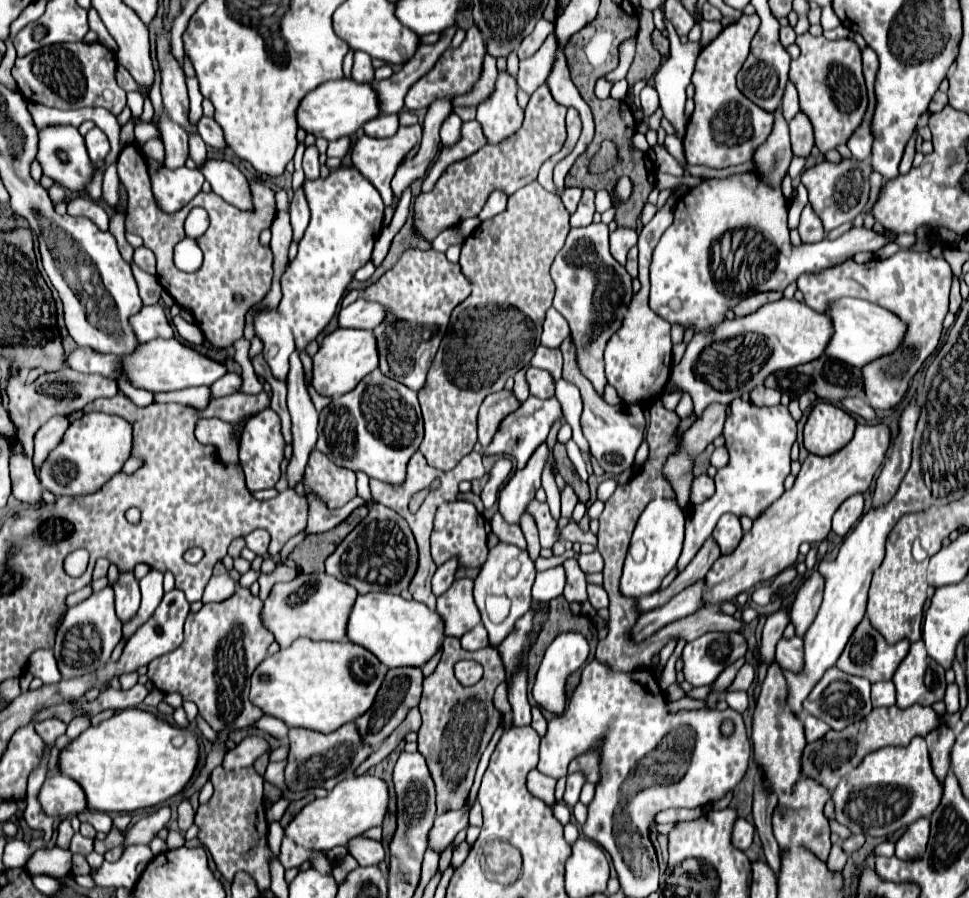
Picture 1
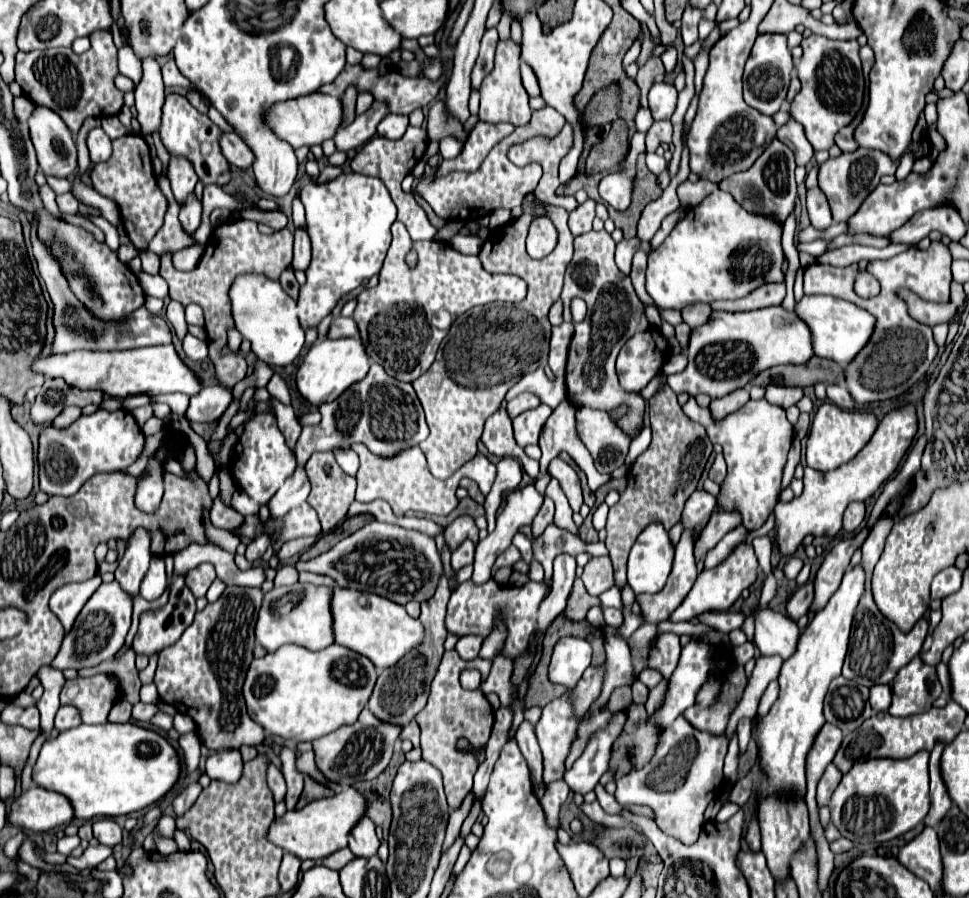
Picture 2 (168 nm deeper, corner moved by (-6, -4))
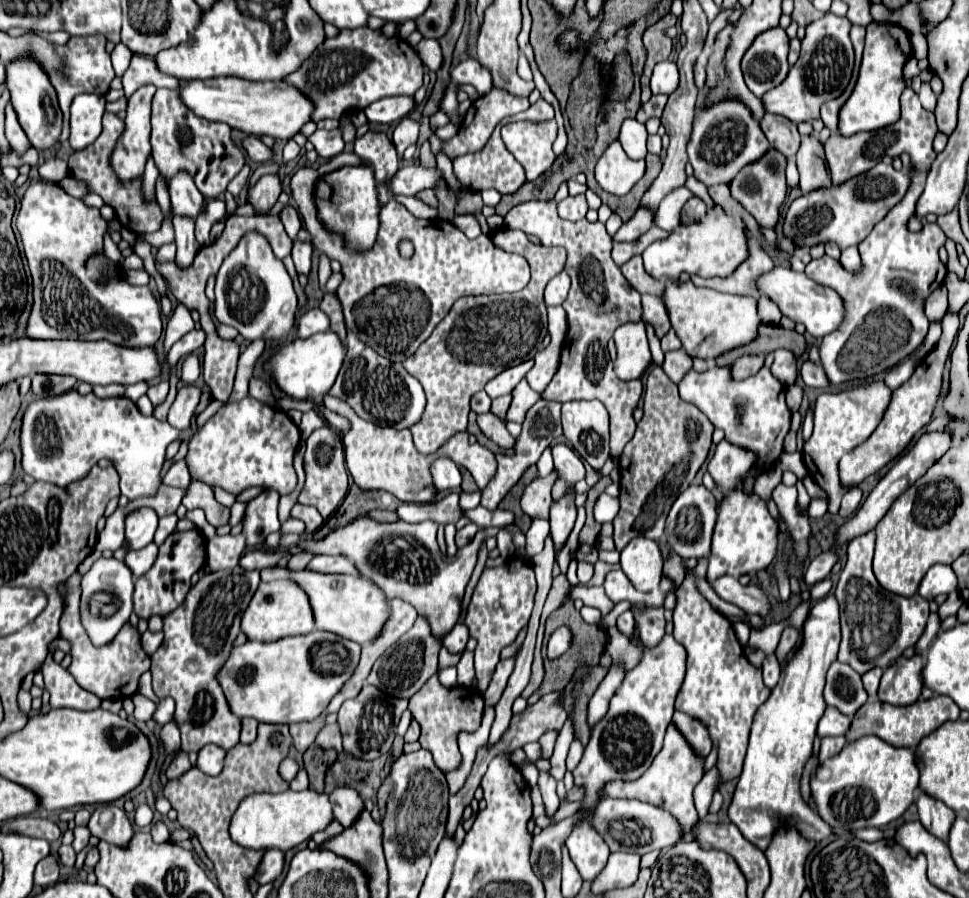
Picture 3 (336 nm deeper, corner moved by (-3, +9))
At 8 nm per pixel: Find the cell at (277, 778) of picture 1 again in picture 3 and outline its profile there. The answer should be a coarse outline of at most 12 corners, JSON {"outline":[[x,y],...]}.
{"outline":[[326,725],[316,743],[322,749],[342,751],[338,725]]}

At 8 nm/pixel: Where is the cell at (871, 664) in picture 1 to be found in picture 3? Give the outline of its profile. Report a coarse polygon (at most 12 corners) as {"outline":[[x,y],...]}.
{"outline":[[874,533],[848,543],[834,597],[838,661],[886,669],[924,633],[928,601],[872,573]]}

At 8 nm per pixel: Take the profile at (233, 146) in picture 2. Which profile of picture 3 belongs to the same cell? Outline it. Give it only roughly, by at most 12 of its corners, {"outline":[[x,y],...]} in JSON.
{"outline":[[246,137],[242,147],[256,163],[274,159],[274,151],[258,137]]}

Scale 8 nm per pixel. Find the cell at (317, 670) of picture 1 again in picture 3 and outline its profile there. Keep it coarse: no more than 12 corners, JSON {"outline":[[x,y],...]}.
{"outline":[[326,631],[234,647],[216,673],[260,723],[316,719],[360,659]]}

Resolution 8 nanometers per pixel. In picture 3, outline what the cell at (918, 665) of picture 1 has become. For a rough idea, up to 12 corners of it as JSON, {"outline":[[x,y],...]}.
{"outline":[[900,657],[882,675],[878,699],[912,705],[926,657]]}

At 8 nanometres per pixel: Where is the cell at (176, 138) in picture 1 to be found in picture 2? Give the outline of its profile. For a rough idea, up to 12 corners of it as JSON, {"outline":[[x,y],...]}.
{"outline":[[171,156],[167,178],[181,204],[195,188],[191,162]]}

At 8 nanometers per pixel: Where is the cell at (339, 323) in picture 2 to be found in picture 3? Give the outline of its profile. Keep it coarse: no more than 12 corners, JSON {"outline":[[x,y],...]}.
{"outline":[[308,309],[296,323],[296,337],[330,329],[320,309]]}

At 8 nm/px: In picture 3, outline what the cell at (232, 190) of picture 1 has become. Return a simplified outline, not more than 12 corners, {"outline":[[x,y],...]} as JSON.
{"outline":[[288,205],[280,213],[288,237],[296,239],[302,219]]}

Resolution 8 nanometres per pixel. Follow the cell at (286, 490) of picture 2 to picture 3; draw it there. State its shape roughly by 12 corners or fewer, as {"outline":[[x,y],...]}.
{"outline":[[278,493],[248,501],[242,521],[246,549],[262,547],[280,529]]}

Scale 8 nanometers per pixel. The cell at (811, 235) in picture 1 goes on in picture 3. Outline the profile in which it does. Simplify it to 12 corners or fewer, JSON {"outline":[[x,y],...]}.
{"outline":[[814,133],[796,153],[802,193],[832,185]]}

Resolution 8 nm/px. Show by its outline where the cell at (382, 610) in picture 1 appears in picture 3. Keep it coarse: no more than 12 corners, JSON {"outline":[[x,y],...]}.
{"outline":[[265,568],[296,581],[316,629],[374,641],[390,601],[364,577]]}

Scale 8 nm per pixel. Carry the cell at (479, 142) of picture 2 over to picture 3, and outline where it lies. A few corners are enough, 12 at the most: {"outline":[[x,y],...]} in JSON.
{"outline":[[492,89],[478,97],[458,133],[428,139],[450,159],[480,151],[504,117],[526,111],[528,99]]}

